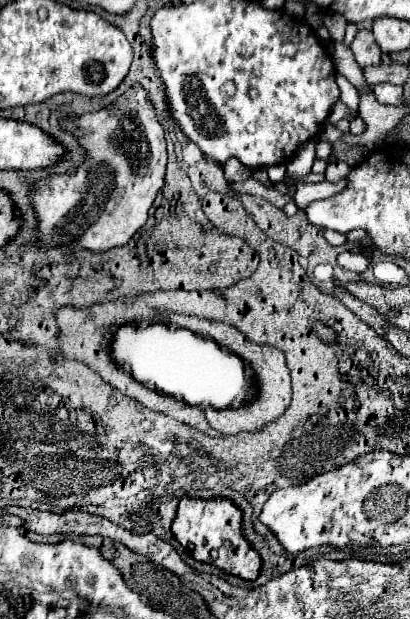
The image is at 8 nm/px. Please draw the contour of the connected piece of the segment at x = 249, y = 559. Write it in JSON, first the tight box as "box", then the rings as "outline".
{"box":[172,496,262,580],"outline":[[[186,496],[178,504],[178,512],[172,522],[172,534],[184,546],[184,550],[190,552],[194,560],[214,564],[226,574],[240,576],[244,580],[256,580],[262,566],[262,558],[244,538],[240,522],[242,522],[242,510],[228,498],[200,500]]]}

